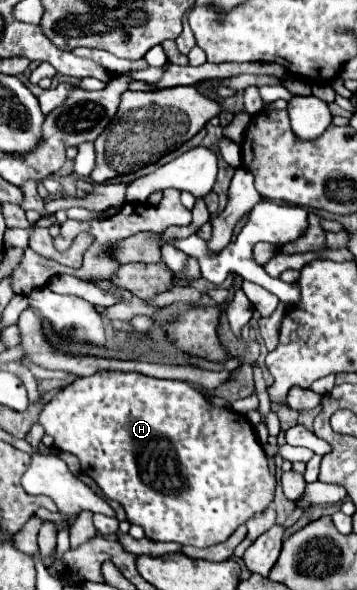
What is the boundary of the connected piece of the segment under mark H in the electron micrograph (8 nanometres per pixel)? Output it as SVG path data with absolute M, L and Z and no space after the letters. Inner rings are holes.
M100 370L92 376L86 378L76 378L72 384L68 384L64 390L60 390L40 412L38 422L44 426L44 430L54 436L54 446L62 452L70 452L74 456L78 456L82 472L88 474L98 486L100 490L106 494L106 498L116 500L122 504L122 508L126 510L126 520L130 524L138 524L146 538L156 540L156 542L178 542L178 544L188 544L188 546L196 546L196 548L208 548L212 544L220 544L226 542L230 538L230 534L236 532L238 526L246 524L250 518L254 518L256 514L264 512L268 506L272 506L274 502L274 490L276 490L276 476L270 472L268 468L268 456L264 452L264 448L260 446L256 432L252 428L252 424L248 422L248 418L244 414L236 414L230 408L218 408L208 404L208 400L194 390L188 382L176 382L176 380L158 380L158 378L150 378L138 372L114 372L114 370Z

